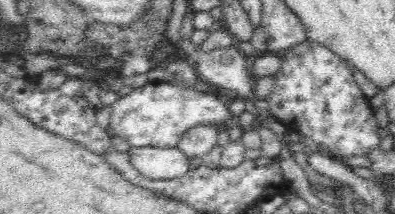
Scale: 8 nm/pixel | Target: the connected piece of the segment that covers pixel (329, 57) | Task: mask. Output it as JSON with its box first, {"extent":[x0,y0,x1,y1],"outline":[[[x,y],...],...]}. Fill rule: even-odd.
{"extent":[266,40,379,160],"outline":[[[305,40],[294,44],[281,53],[280,69],[272,76],[273,85],[266,101],[269,103],[271,115],[278,119],[288,131],[296,131],[311,138],[320,146],[321,151],[341,160],[351,155],[366,156],[372,149],[379,146],[379,130],[376,113],[353,77],[353,70],[345,60],[337,56],[331,49],[317,42]]]}

